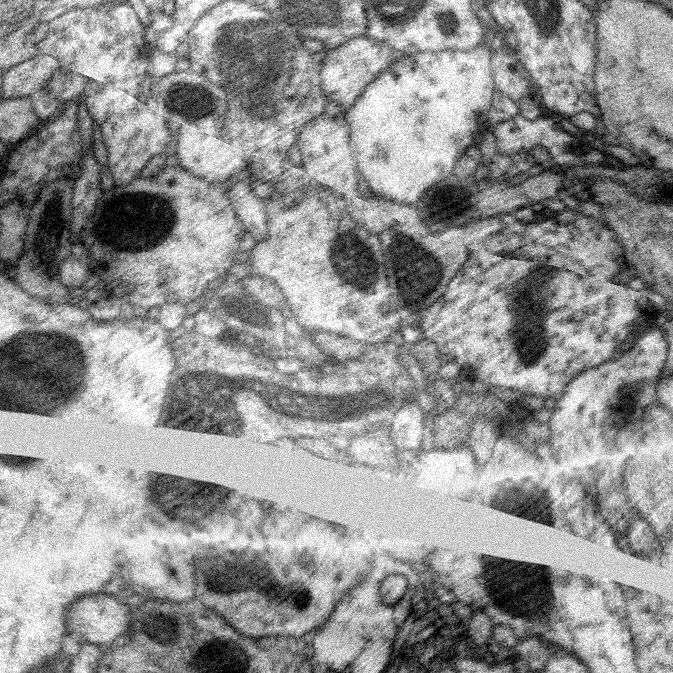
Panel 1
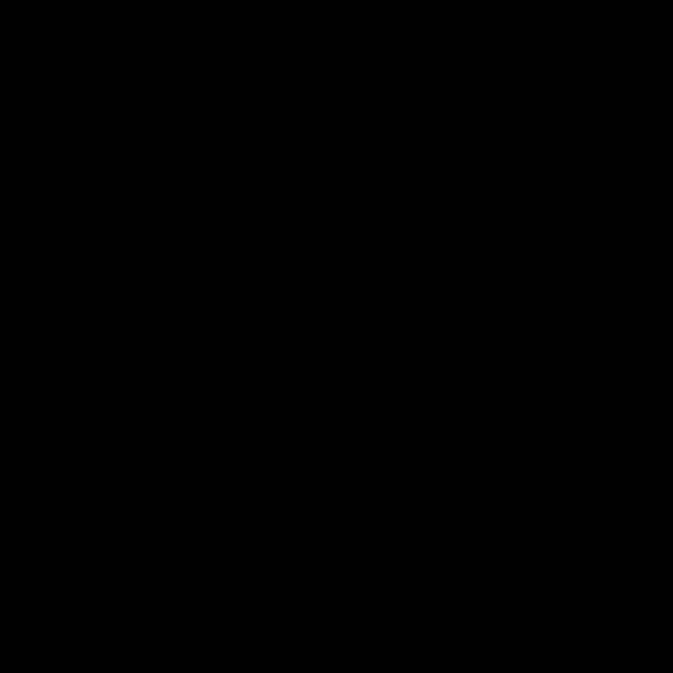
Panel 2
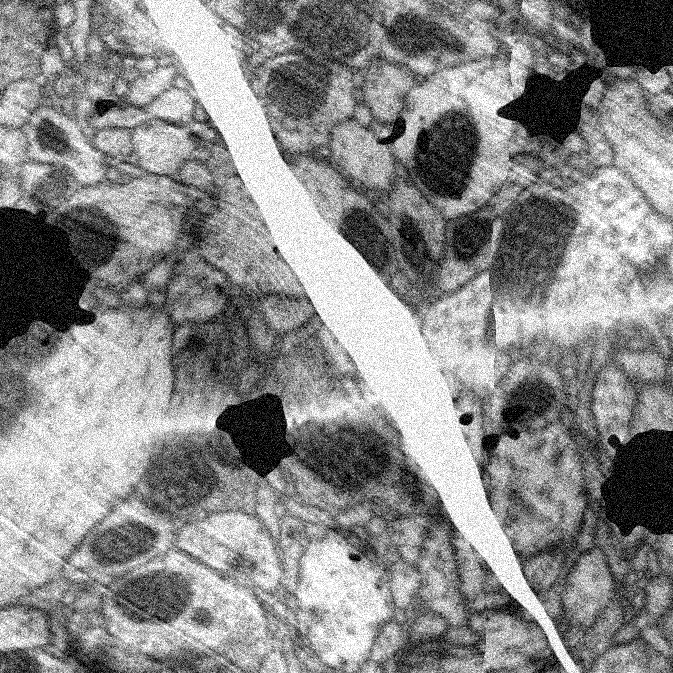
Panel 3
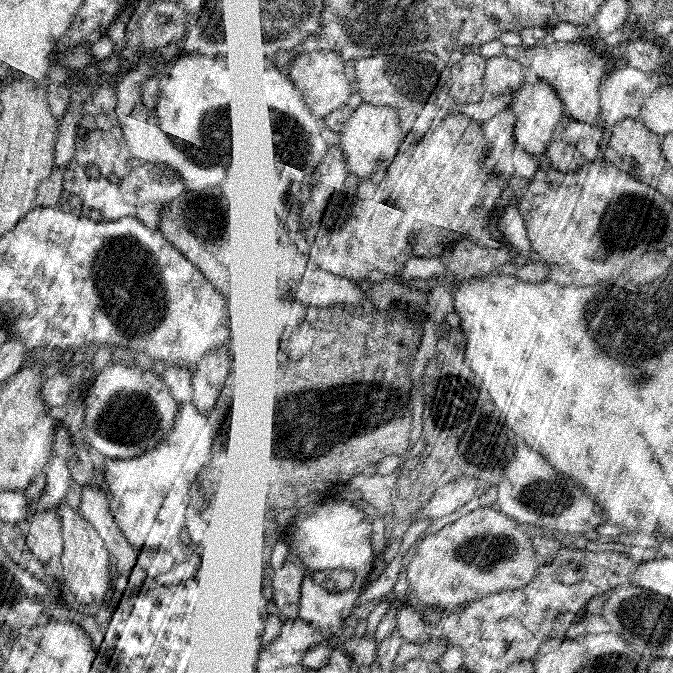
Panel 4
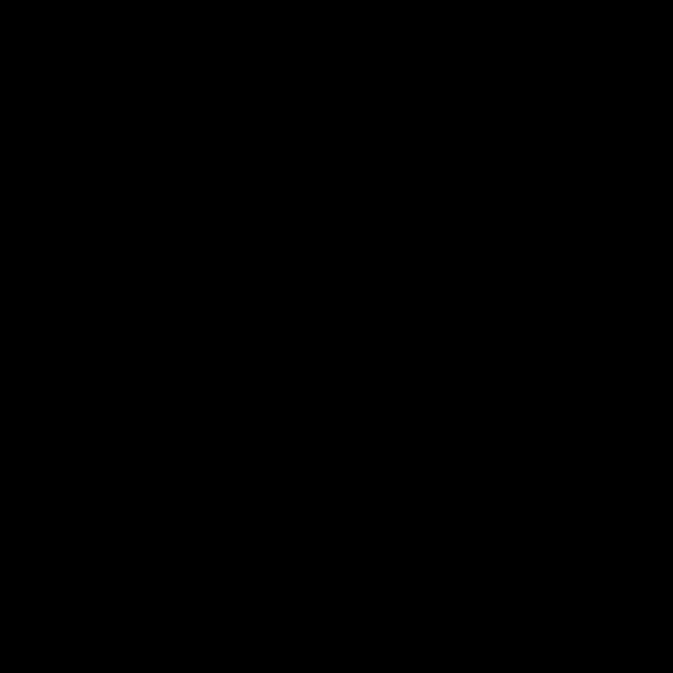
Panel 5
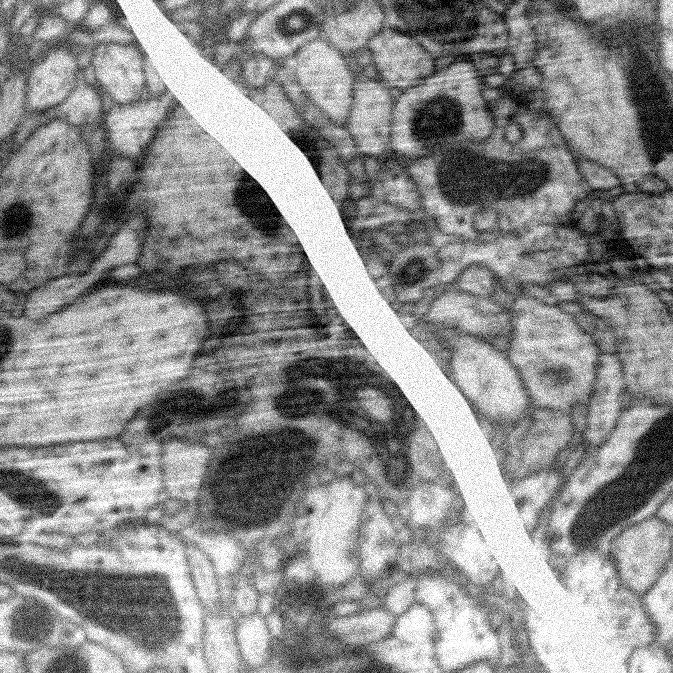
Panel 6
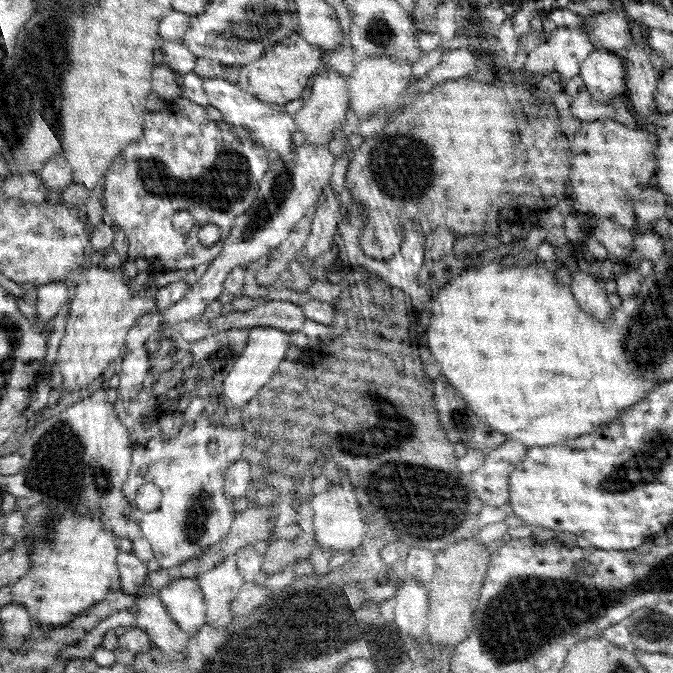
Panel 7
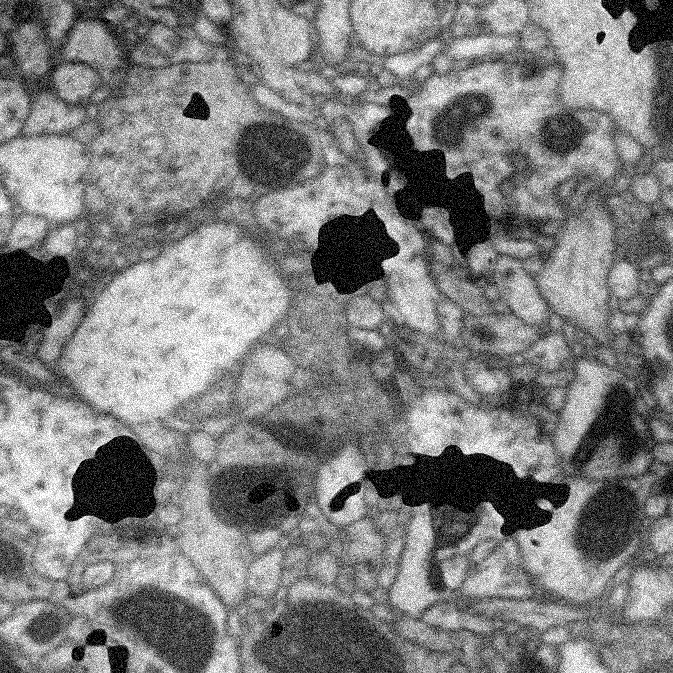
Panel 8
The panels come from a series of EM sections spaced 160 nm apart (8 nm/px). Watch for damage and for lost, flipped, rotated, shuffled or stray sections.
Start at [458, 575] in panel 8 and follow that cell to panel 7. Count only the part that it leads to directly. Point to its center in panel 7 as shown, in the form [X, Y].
[183, 601]

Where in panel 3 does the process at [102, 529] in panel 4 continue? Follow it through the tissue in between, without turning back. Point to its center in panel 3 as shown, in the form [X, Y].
[541, 574]

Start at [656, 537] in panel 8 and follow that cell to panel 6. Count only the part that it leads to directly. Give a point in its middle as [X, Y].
[664, 601]

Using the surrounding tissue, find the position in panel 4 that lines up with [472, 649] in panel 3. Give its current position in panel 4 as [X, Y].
[169, 603]

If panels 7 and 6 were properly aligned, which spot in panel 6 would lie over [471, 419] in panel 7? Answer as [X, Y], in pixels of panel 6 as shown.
[165, 403]

